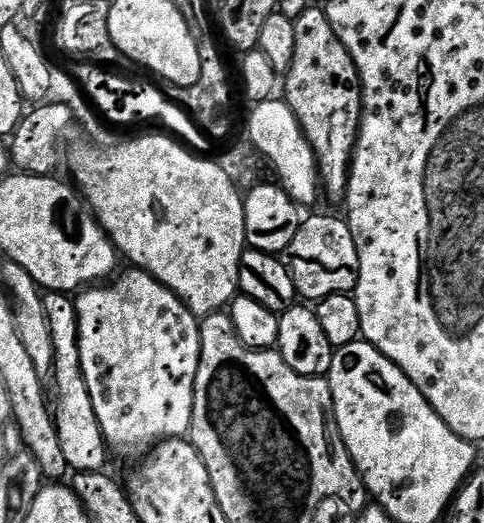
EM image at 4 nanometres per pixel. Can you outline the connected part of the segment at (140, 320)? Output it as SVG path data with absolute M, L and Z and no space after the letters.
M129 269L126 275L120 275L118 274L116 278L104 285L90 286L76 296L76 299L78 298L77 307L75 303L77 344L79 345L79 361L83 365L83 377L87 381L87 393L91 393L91 405L95 409L95 417L99 417L99 425L101 432L105 435L106 444L112 450L114 447L123 458L137 461L148 455L150 450L164 439L180 439L188 436L193 416L195 377L199 373L199 357L201 356L201 324L198 316L186 307L185 302L174 291L164 287L158 279L154 279L148 271Z

